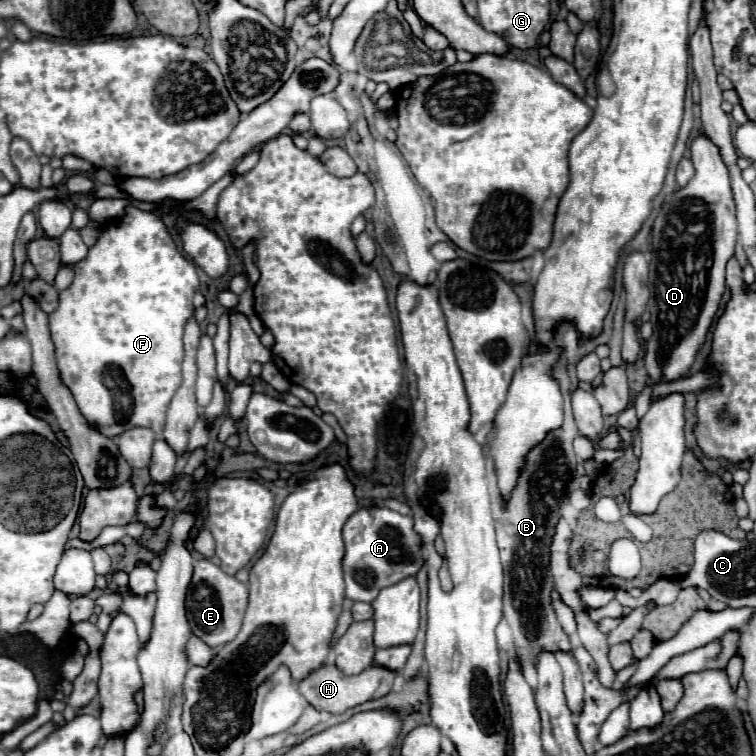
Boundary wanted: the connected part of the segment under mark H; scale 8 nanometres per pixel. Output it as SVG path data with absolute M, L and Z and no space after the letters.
M322 665L322 667L314 669L310 675L306 675L300 681L298 689L308 699L308 703L312 707L316 707L318 711L344 713L344 711L360 705L360 703L388 695L392 685L394 685L394 679L396 679L396 671L390 671L390 669L380 667L380 665L372 665L370 669L364 669L358 675L344 675L336 665Z

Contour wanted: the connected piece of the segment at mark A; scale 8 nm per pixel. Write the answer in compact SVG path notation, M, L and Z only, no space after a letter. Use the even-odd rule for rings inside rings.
M360 507L344 525L346 555L342 561L346 597L350 601L372 603L380 589L390 587L406 577L412 577L422 567L424 559L420 553L420 537L414 533L412 517L400 515L388 507Z

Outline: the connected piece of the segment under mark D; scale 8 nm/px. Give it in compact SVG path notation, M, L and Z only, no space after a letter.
M702 133L690 143L690 159L696 169L694 177L686 187L672 193L652 227L654 255L648 279L650 299L646 305L654 333L646 341L644 367L654 385L678 381L690 373L718 313L726 291L726 263L734 257L738 241L730 171L720 155L720 147Z

